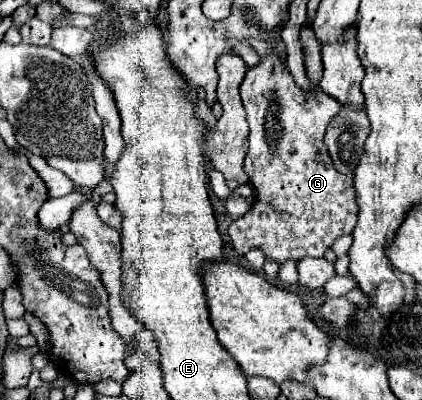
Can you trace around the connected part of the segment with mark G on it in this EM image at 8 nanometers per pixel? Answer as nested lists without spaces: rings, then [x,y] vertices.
[[[278,30],[266,32],[264,40],[272,46],[272,54],[262,56],[256,66],[248,68],[246,78],[240,86],[246,118],[250,122],[250,150],[244,162],[244,170],[250,178],[250,184],[256,188],[258,198],[244,216],[230,224],[228,234],[238,254],[246,254],[252,248],[260,248],[268,258],[276,260],[278,264],[282,264],[284,260],[298,262],[304,256],[322,258],[336,238],[350,234],[354,230],[358,216],[354,180],[352,176],[342,174],[334,168],[322,142],[326,124],[342,110],[342,106],[332,96],[324,96],[324,92],[308,92],[294,82],[286,62],[280,58],[286,46]]]

